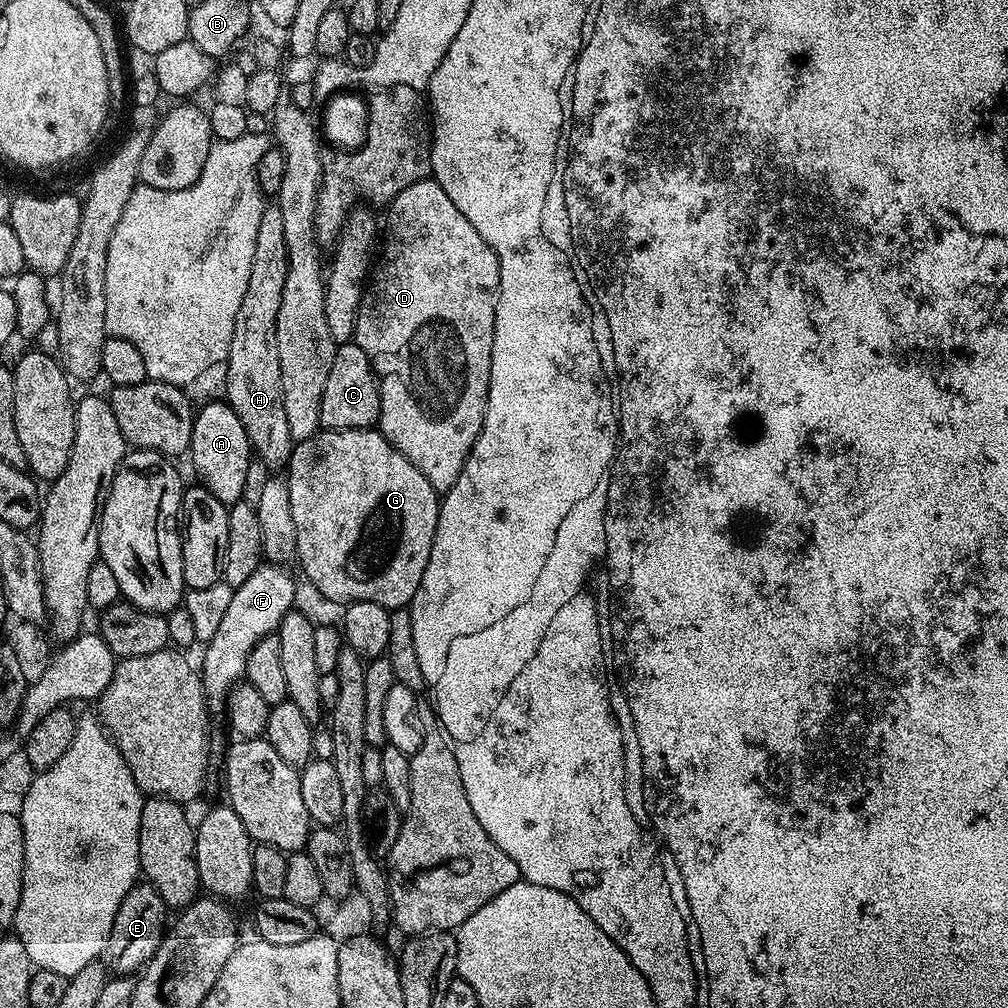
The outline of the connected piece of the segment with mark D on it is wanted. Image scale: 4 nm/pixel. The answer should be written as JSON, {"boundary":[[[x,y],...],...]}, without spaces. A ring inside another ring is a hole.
{"boundary":[[[434,178],[414,182],[414,186],[406,186],[398,195],[393,196],[387,205],[388,225],[383,225],[382,232],[388,237],[384,240],[384,257],[380,260],[380,269],[375,269],[366,291],[360,298],[360,309],[356,312],[356,331],[354,343],[362,350],[366,350],[366,358],[370,358],[372,369],[376,371],[380,379],[380,418],[378,430],[391,442],[394,450],[398,450],[434,486],[437,494],[443,494],[451,490],[454,482],[458,482],[458,474],[464,469],[464,459],[470,454],[470,450],[476,445],[478,434],[484,428],[484,415],[488,409],[488,387],[490,386],[490,366],[492,365],[492,351],[494,350],[494,322],[496,321],[496,294],[500,291],[500,263],[496,252],[466,222],[466,214],[450,202],[446,190]]]}

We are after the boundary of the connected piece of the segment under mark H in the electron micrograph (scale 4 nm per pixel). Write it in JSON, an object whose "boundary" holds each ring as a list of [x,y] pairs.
{"boundary":[[[272,202],[265,207],[262,222],[258,222],[258,239],[254,241],[254,263],[250,265],[250,286],[246,286],[242,306],[238,306],[238,318],[234,322],[234,334],[226,361],[226,369],[228,368],[226,402],[234,410],[234,414],[242,418],[242,426],[246,426],[248,441],[251,442],[255,455],[272,470],[280,470],[287,465],[294,447],[290,425],[286,423],[286,406],[282,402],[282,370],[278,366],[278,338],[276,337],[278,306],[282,306],[282,286],[286,286],[287,273],[288,247],[286,230],[282,222],[282,210],[279,203]]]}

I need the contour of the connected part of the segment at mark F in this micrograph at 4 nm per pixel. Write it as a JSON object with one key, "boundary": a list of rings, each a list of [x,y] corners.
{"boundary":[[[261,562],[258,570],[232,590],[230,606],[218,626],[218,634],[207,641],[204,652],[204,668],[202,664],[202,679],[207,696],[209,709],[223,709],[226,697],[237,684],[244,680],[246,658],[250,658],[250,650],[264,636],[270,636],[279,628],[282,618],[293,611],[296,600],[296,580],[288,573],[287,567],[271,562]]]}

